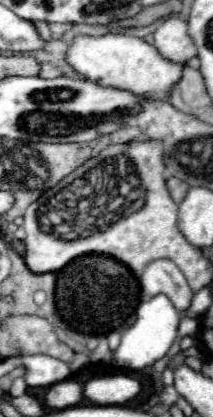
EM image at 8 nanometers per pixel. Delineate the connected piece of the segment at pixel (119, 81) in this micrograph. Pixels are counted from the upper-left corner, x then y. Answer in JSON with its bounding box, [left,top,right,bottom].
[67,35,183,101]

